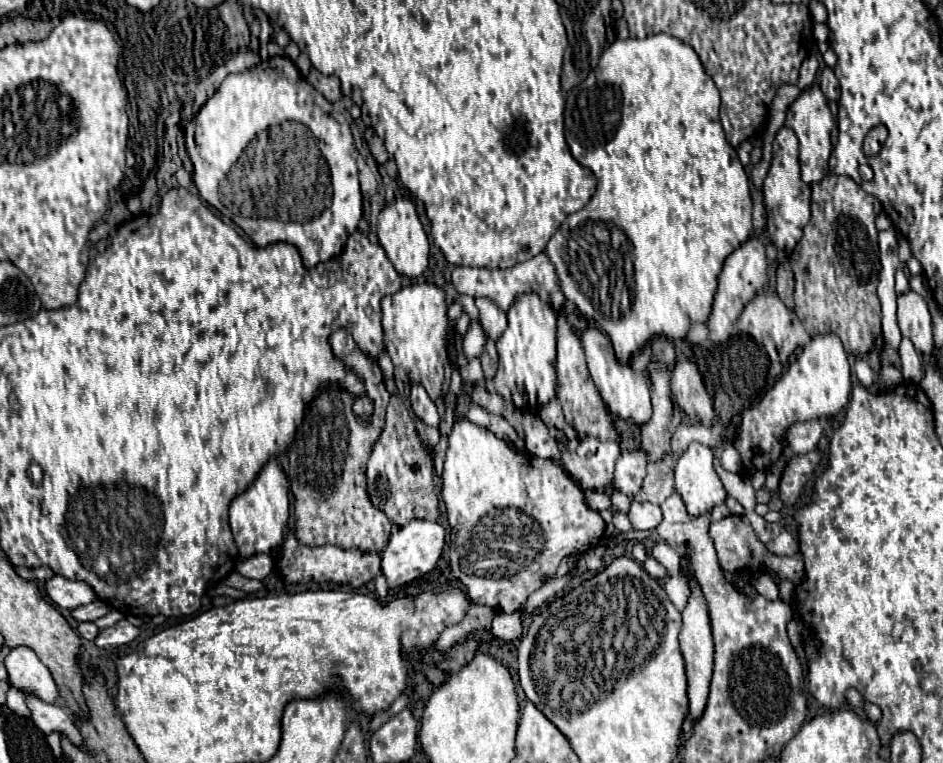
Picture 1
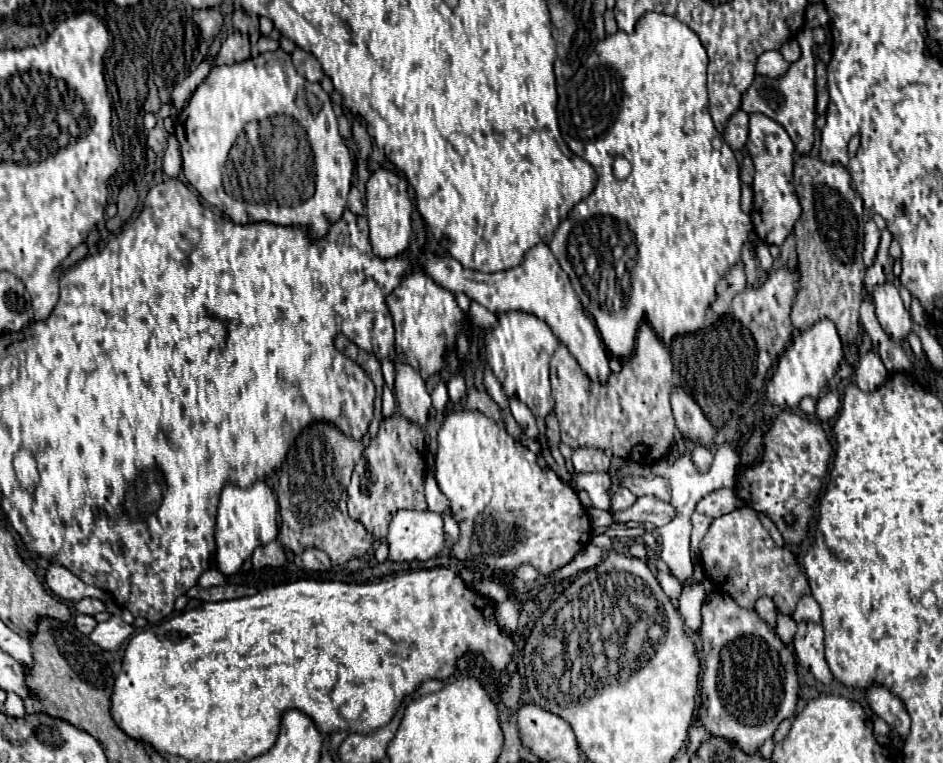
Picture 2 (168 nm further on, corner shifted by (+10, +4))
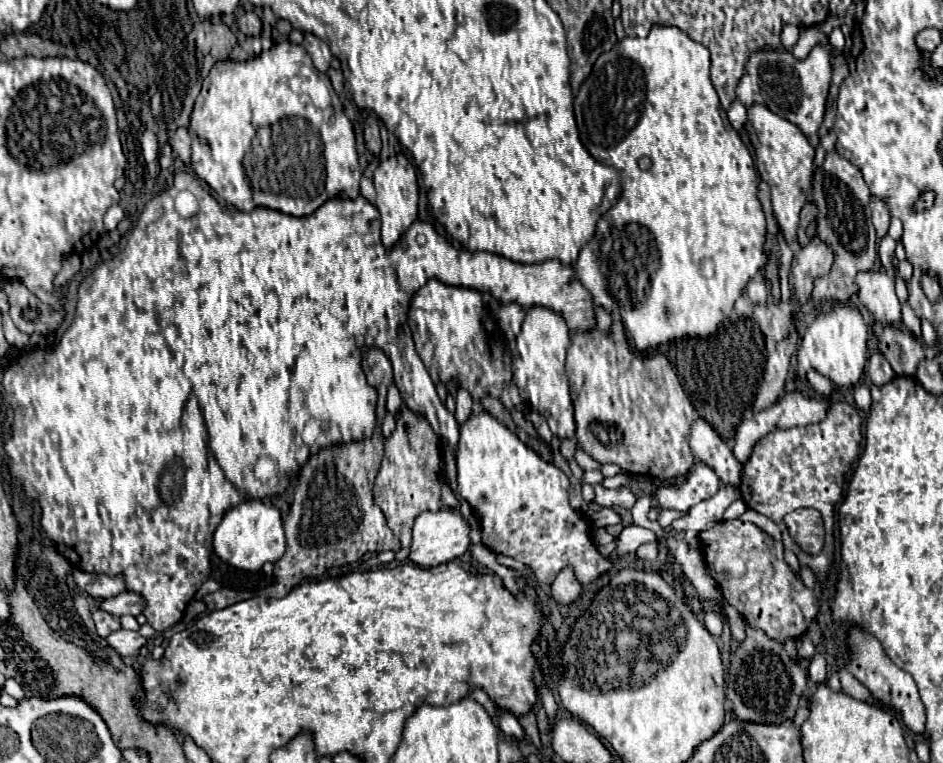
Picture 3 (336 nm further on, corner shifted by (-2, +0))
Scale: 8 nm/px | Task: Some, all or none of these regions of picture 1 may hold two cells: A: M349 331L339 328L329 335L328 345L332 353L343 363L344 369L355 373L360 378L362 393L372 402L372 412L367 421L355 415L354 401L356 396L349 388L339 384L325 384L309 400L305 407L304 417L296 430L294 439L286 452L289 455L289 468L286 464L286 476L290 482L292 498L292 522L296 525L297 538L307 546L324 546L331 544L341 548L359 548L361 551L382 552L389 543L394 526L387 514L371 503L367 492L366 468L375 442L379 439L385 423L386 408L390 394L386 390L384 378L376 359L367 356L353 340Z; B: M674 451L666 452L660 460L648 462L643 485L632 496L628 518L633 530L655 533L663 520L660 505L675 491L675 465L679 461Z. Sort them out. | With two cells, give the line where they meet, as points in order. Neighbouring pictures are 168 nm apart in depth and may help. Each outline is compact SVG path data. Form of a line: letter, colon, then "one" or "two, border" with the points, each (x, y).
A: one
B: two, border (632, 501), (649, 501), (659, 505)

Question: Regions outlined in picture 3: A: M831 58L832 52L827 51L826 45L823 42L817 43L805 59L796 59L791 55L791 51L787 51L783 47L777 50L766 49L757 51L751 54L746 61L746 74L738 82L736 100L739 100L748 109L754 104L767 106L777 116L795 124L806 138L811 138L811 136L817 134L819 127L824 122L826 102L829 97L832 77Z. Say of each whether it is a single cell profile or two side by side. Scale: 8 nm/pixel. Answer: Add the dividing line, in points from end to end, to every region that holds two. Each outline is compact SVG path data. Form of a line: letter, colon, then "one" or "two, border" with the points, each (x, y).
A: one

